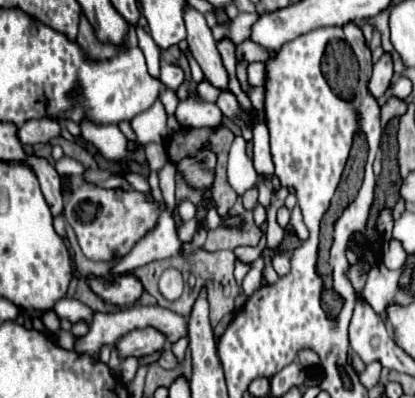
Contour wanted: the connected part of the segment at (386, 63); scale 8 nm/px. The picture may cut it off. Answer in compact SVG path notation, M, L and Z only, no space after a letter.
M384 53L380 57L380 61L374 65L374 71L372 71L372 77L370 77L370 83L368 83L368 89L372 91L372 95L376 99L382 97L388 91L388 87L392 83L392 75L394 75L392 59L390 59L388 53Z

